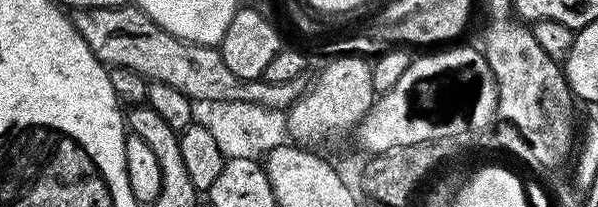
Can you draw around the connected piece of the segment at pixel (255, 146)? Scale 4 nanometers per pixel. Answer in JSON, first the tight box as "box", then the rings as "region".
{"box":[192,100,288,159],"region":[[[195,100],[192,122],[209,130],[216,138],[221,153],[227,159],[259,159],[288,140],[287,117],[282,109],[270,108],[261,104],[237,101]]]}

